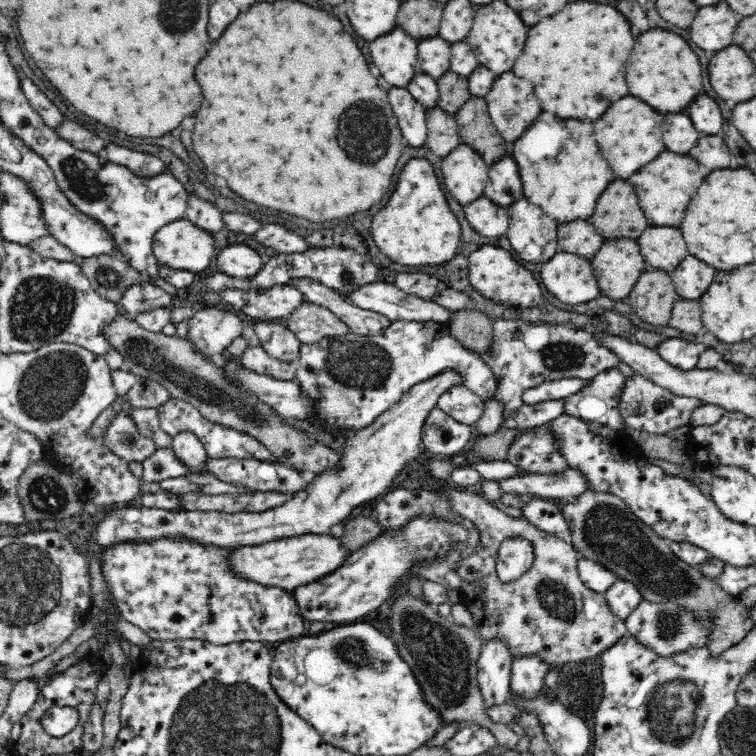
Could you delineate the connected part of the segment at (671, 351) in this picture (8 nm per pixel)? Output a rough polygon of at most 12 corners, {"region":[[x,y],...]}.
{"region":[[665,338],[655,349],[677,369],[692,370],[704,345]]}

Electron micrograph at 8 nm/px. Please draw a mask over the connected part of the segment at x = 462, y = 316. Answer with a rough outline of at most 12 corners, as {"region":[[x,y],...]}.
{"region":[[452,312],[446,330],[478,354],[492,344],[488,315]]}

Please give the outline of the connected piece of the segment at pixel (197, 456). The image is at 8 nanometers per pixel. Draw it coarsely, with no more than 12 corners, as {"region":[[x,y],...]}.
{"region":[[189,430],[172,436],[171,447],[192,471],[204,471],[209,458]]}

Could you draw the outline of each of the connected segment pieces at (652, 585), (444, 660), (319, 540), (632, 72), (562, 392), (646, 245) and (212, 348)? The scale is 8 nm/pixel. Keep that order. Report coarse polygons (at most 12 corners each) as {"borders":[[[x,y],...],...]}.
{"borders":[[[618,496],[561,510],[570,543],[639,588],[713,612],[710,657],[755,627],[739,596],[670,550]],[[405,593],[390,638],[446,723],[519,733],[484,713],[477,629]],[[328,534],[235,547],[240,577],[293,592],[352,554]],[[648,30],[626,66],[632,96],[680,112],[704,92],[682,36]],[[567,378],[540,383],[521,394],[524,405],[566,399],[589,380]],[[646,228],[638,245],[646,266],[674,270],[686,252],[680,230]],[[204,307],[188,321],[187,339],[214,364],[242,334],[243,316]]]}

